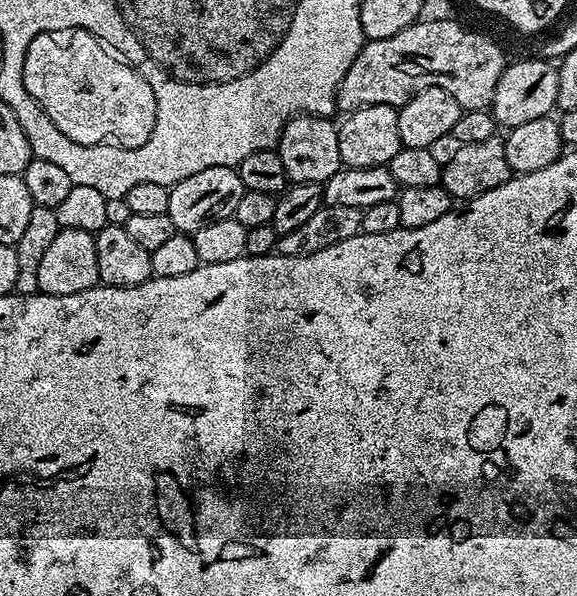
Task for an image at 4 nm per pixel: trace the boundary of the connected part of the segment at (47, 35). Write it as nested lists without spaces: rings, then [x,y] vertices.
[[[44,30],[42,34],[38,34],[27,49],[23,75],[25,76],[25,88],[29,88],[29,96],[33,96],[33,100],[37,100],[37,104],[41,104],[41,108],[49,116],[49,120],[53,120],[53,124],[57,124],[57,128],[61,128],[61,132],[65,132],[65,136],[69,136],[69,140],[77,140],[77,144],[97,146],[108,140],[114,140],[116,143],[132,147],[145,144],[145,140],[149,140],[149,136],[153,136],[153,124],[157,120],[157,100],[153,96],[153,88],[149,88],[149,84],[135,71],[135,67],[130,62],[112,53],[90,30]]]

